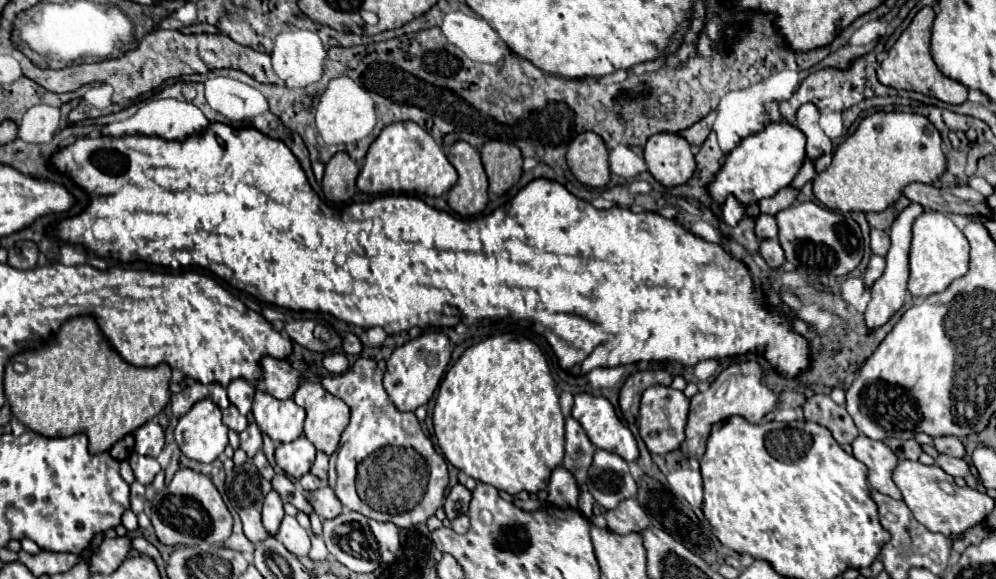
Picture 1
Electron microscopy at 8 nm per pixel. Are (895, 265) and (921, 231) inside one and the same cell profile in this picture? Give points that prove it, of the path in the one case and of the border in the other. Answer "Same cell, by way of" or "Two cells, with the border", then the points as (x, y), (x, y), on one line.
Two cells, with the border (909, 296), (907, 281), (909, 278), (909, 255), (912, 241), (911, 229), (914, 220), (920, 214), (923, 214), (925, 209)

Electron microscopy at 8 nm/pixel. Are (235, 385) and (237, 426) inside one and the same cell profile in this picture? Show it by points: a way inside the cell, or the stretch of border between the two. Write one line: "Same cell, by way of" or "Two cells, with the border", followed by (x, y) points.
Two cells, with the border (231, 403), (234, 406), (236, 406), (236, 408), (238, 408), (240, 414), (243, 414), (244, 416), (249, 416)

